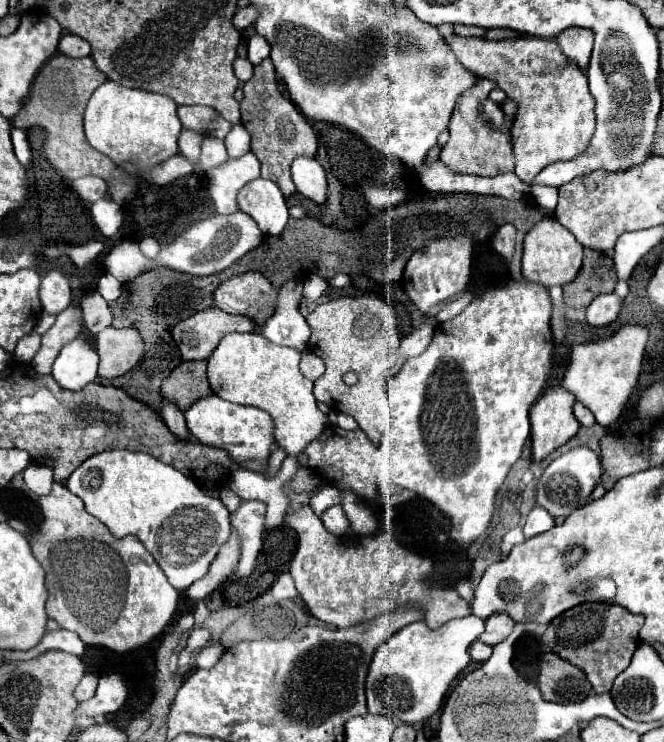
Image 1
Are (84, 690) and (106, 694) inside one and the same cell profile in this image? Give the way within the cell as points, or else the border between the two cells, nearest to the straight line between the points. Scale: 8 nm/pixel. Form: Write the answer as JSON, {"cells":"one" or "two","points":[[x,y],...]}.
{"cells":"two","points":[[79,703],[88,701],[90,700],[90,698],[94,697],[94,694],[96,694],[97,687],[99,686],[100,676]]}

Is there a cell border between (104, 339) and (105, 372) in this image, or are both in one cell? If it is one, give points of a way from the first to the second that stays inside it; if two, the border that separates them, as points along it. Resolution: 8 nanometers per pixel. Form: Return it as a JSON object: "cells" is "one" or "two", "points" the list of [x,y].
{"cells":"one","points":[[108,356]]}

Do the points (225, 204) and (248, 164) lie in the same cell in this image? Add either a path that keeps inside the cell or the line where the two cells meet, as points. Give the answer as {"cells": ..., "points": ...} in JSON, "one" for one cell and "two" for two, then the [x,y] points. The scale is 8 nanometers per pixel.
{"cells":"one","points":[[224,177]]}

